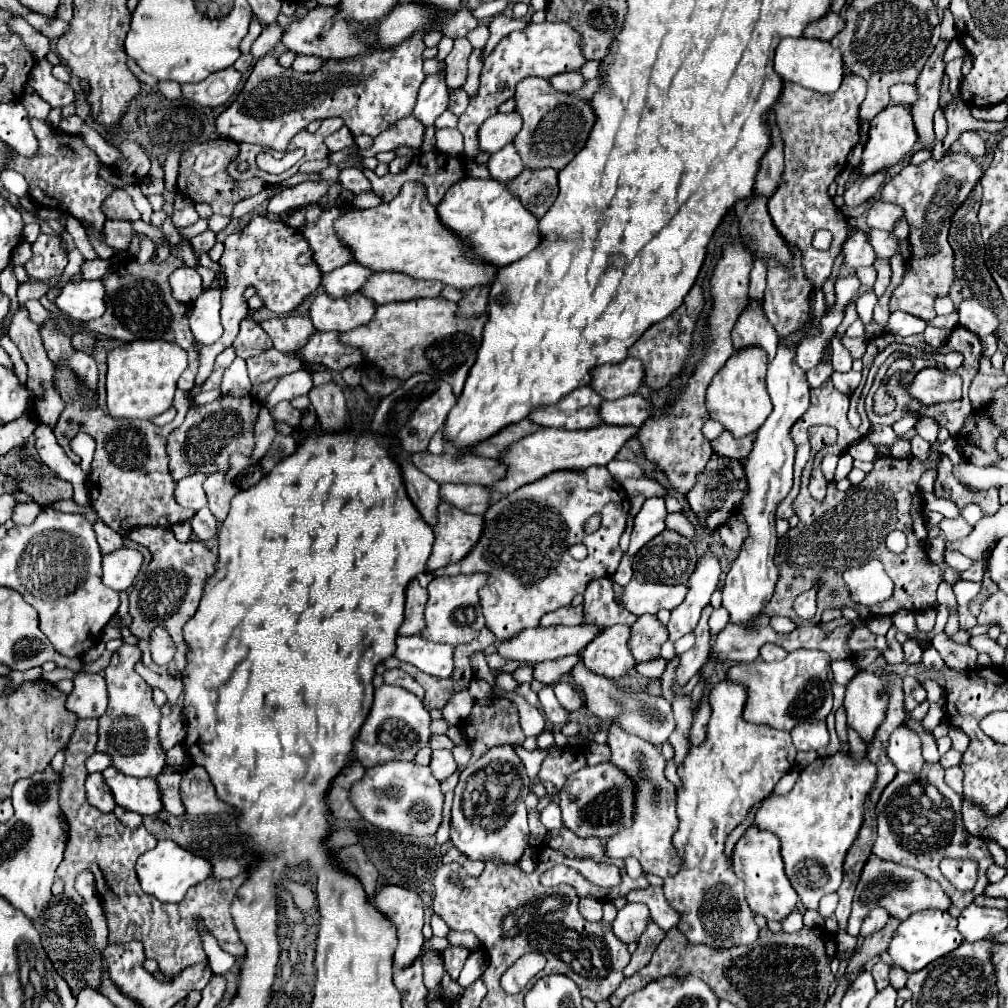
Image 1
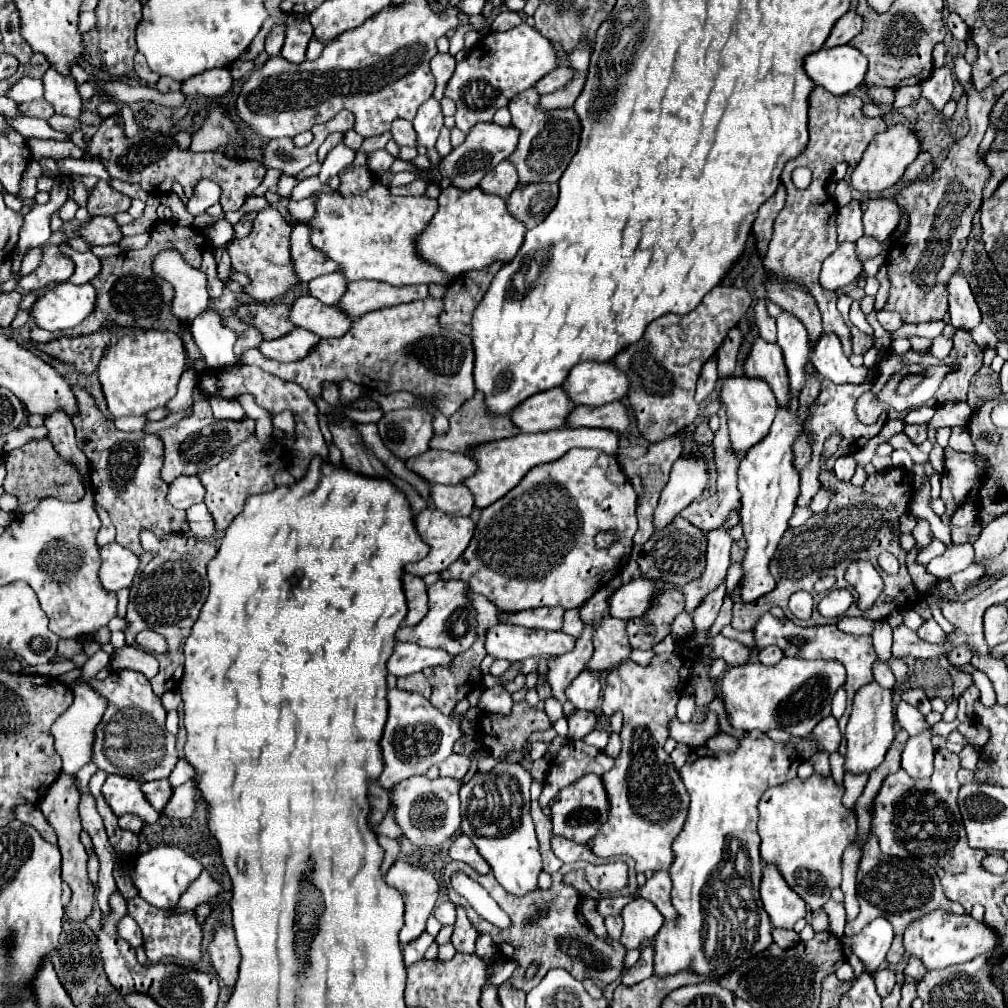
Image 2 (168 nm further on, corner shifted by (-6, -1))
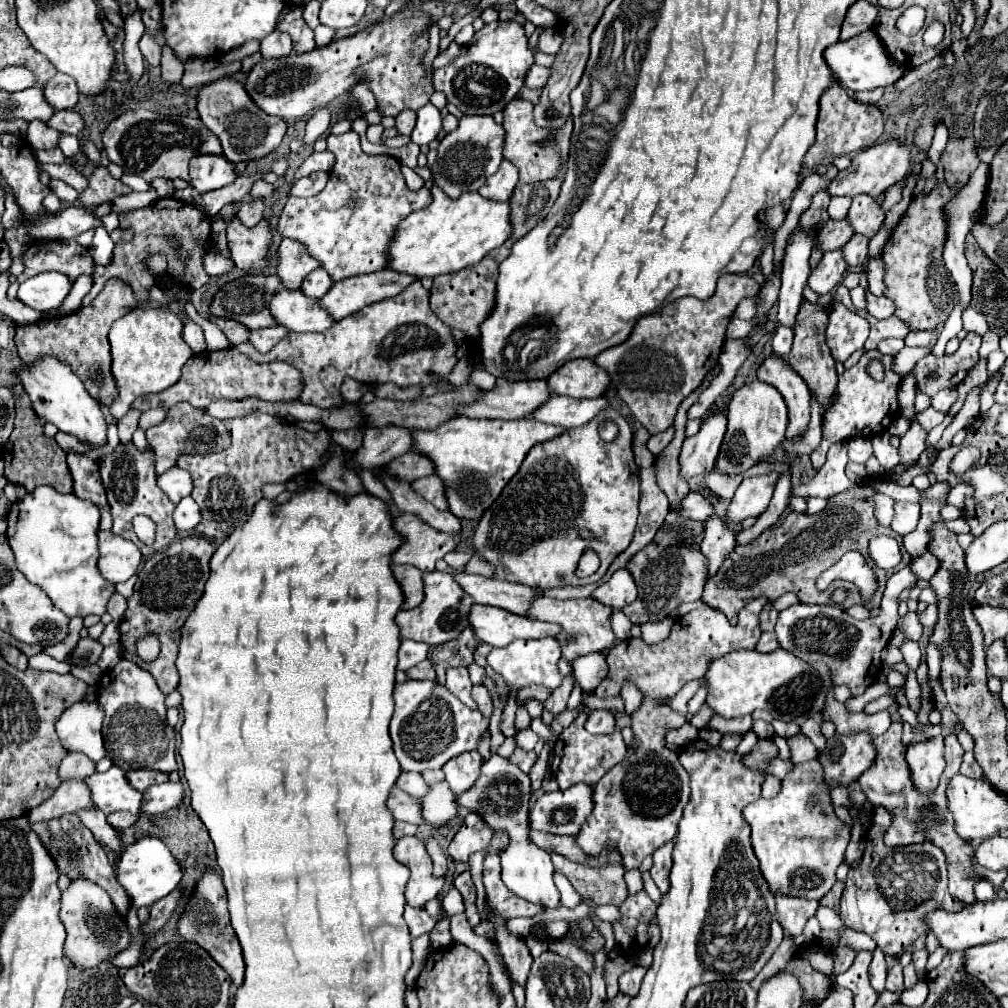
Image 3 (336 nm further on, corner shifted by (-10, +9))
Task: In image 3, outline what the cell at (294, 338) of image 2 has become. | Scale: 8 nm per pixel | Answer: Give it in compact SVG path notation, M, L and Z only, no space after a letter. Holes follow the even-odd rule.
M267 327L267 329L257 329L249 333L249 343L259 351L259 353L267 353L271 351L289 331L285 327Z

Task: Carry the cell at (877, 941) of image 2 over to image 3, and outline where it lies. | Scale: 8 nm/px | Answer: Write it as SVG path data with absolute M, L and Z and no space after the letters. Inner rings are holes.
M881 949L873 951L873 961L869 967L869 977L871 977L871 987L877 993L885 991L885 977L887 977L887 967L885 967L885 955Z

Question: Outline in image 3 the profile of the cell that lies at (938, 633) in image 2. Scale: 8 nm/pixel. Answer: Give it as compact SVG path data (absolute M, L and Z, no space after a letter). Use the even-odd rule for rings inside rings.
M934 605L928 606L927 610L921 613L919 618L923 627L930 629L933 629L935 627L935 623L937 623L937 619L938 619L938 613L936 610L936 606ZM929 607L931 607L930 610Z

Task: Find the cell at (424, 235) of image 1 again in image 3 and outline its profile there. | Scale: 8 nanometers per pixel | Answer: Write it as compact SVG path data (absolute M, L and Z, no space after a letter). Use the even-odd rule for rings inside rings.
M347 131L343 135L329 133L327 149L331 149L335 153L337 161L331 169L326 187L321 193L317 193L309 199L297 199L297 197L287 199L275 229L281 237L289 237L289 239L303 243L305 249L309 251L309 255L319 261L319 265L331 275L333 281L387 269L387 261L389 261L387 251L389 251L389 243L393 239L395 227L409 213L413 213L421 207L427 207L431 203L431 193L425 187L421 187L419 191L409 191L405 185L405 177L401 173L401 163L389 155L365 154L359 143L359 135L355 131Z

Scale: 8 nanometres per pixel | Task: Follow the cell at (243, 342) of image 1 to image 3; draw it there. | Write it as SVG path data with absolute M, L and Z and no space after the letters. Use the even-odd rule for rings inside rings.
M209 317L209 321L215 323L225 333L231 347L235 347L237 343L245 343L249 339L249 329L243 327L241 323L235 323L231 319L219 319L219 317Z

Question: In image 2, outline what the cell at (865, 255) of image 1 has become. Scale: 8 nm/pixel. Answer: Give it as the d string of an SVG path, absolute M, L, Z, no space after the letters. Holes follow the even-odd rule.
M841 243L837 251L825 259L823 269L821 269L821 285L825 289L837 291L849 283L853 283L863 271L863 263L857 261L857 251L853 243Z

